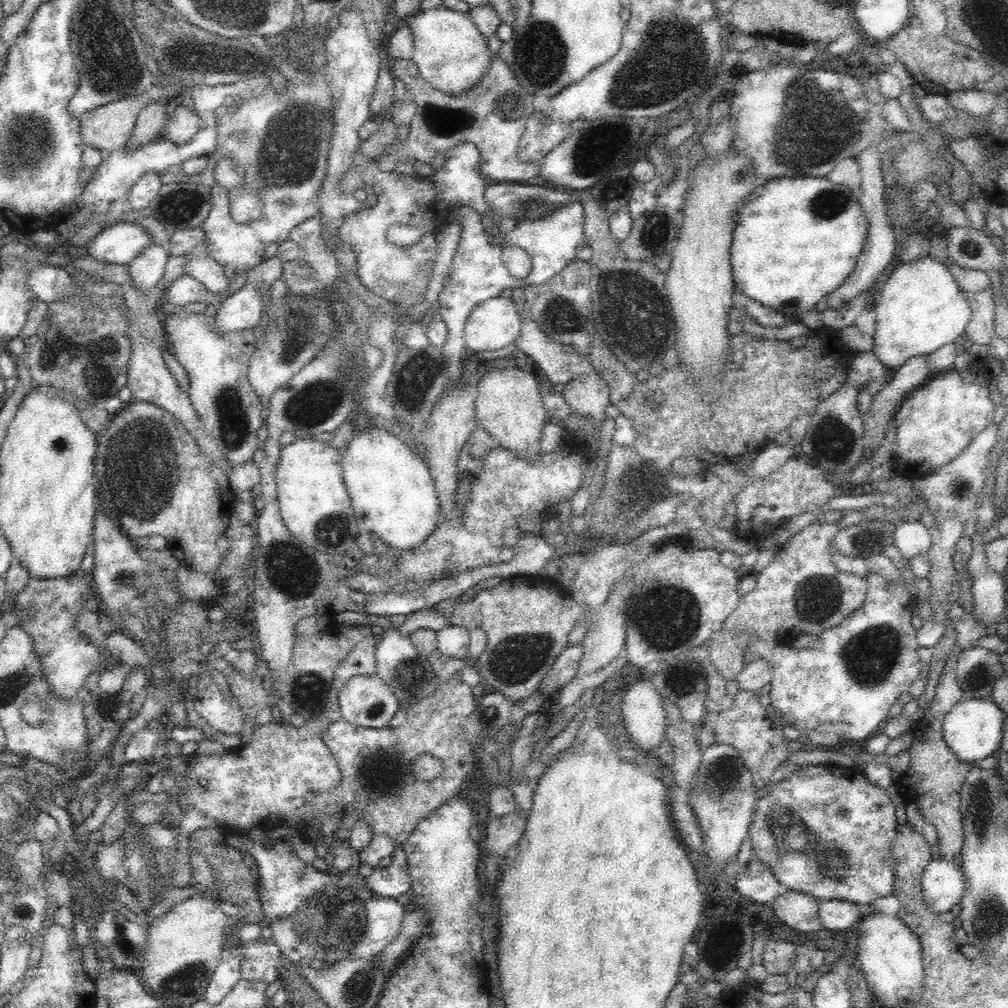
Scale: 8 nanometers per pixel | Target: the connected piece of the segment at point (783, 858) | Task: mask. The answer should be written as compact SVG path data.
M831 761L828 764L802 766L798 771L794 771L786 779L782 779L772 785L770 791L757 799L753 821L749 828L748 837L752 852L757 860L766 864L774 876L783 884L788 891L798 891L814 897L818 901L822 900L842 900L856 905L873 905L876 899L890 896L892 892L895 872L892 868L891 848L896 836L896 806L888 797L884 788L878 788L870 784L865 777L863 770L856 767L840 767Z

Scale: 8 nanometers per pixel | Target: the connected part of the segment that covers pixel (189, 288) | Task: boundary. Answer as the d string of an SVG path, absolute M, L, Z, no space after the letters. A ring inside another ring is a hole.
M185 275L178 278L166 291L164 300L175 304L177 308L192 302L219 305L224 299L224 294L208 291L198 280Z

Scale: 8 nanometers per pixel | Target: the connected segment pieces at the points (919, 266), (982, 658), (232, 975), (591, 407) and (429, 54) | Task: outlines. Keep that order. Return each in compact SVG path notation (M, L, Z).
M928 256L900 264L875 296L873 351L885 368L896 370L914 356L927 356L952 342L961 343L971 317L969 303L946 263Z
M972 648L957 656L956 683L962 689L959 702L985 699L992 694L996 678L1006 669L1006 661L986 648Z
M238 946L220 952L220 960L210 978L203 999L210 1004L218 1004L240 980L240 953Z
M594 368L567 382L561 395L572 407L573 415L592 418L596 425L606 419L605 410L610 404L608 383Z
M445 6L419 10L405 22L414 37L412 62L417 64L420 76L444 94L460 94L476 86L492 66L494 55L487 40L466 12L456 12Z

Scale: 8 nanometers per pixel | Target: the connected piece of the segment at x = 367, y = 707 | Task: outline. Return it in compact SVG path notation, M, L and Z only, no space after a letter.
M354 676L339 695L341 718L364 728L388 727L400 709L392 690L377 676Z

